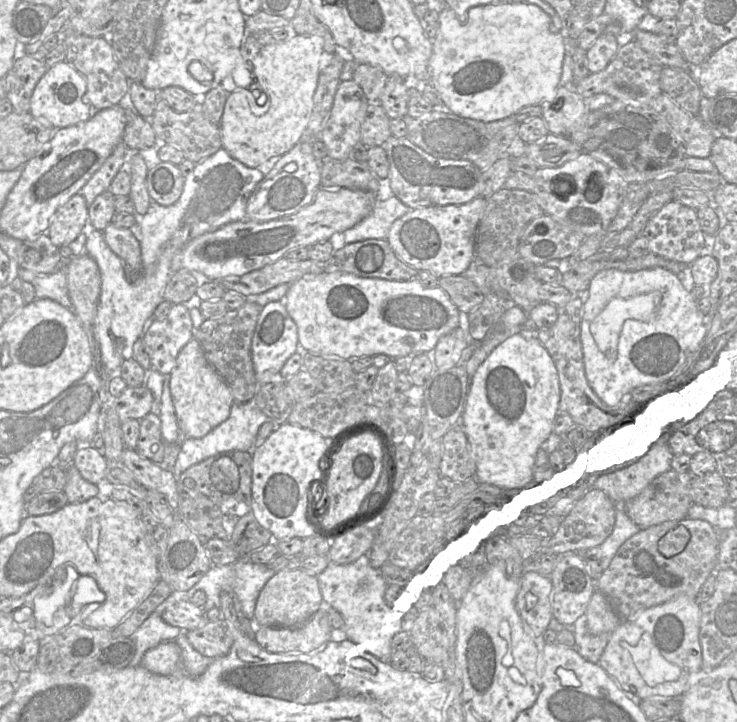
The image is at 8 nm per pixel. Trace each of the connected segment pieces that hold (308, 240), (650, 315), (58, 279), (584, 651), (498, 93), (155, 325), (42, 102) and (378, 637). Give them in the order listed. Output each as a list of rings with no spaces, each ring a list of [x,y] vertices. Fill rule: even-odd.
[[[320,188],[312,202],[298,212],[267,222],[242,220],[229,223],[214,232],[203,234],[188,242],[171,261],[173,273],[188,270],[203,274],[211,281],[223,280],[229,276],[242,276],[251,271],[275,263],[286,253],[300,247],[310,247],[316,243],[324,242],[334,233],[343,233],[352,228],[372,210],[376,195],[370,191],[354,190],[348,188],[323,189]]]
[[[659,291],[625,299],[611,299],[590,324],[591,335],[599,350],[611,360],[615,360],[624,322],[628,319],[640,321],[654,319],[661,300],[662,295]]]
[[[20,268],[18,278],[34,286],[37,299],[48,298],[68,309],[72,309],[72,303],[68,295],[65,268],[57,268],[51,274],[36,274]]]
[[[586,613],[579,617],[572,626],[566,626],[575,637],[574,648],[587,661],[598,663],[607,646],[611,633],[592,635],[587,630]]]
[[[489,3],[469,8],[468,18],[465,24],[460,23],[455,12],[450,7],[445,7],[439,13],[439,31],[432,40],[432,55],[429,60],[429,81],[441,96],[443,105],[450,112],[464,118],[471,118],[483,122],[502,120],[514,115],[520,109],[539,105],[544,101],[553,101],[562,76],[563,61],[568,46],[568,37],[564,32],[557,31],[552,25],[549,15],[535,4],[519,3]]]
[[[182,303],[173,305],[164,320],[152,320],[142,338],[151,368],[169,375],[176,367],[181,349],[194,338],[190,310]]]
[[[66,61],[48,68],[36,84],[31,99],[29,113],[39,122],[55,129],[67,128],[86,122],[93,114],[92,107],[83,101],[87,84],[85,78]]]
[[[367,555],[351,564],[329,563],[317,576],[324,602],[338,611],[347,625],[349,640],[385,663],[390,663],[391,640],[400,630],[400,613],[393,611],[385,601],[388,585],[380,569],[370,565]]]

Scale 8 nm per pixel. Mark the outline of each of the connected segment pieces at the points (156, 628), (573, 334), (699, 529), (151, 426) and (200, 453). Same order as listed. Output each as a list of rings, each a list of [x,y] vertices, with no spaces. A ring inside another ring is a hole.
[[[173,591],[131,636],[136,643],[136,654],[129,664],[130,667],[140,665],[143,655],[149,649],[162,642],[174,641],[183,633],[180,628],[167,624],[162,619],[162,613],[169,606],[187,600],[189,600],[187,591]]]
[[[578,296],[557,308],[557,321],[547,329],[535,330],[534,337],[545,347],[553,359],[559,376],[561,398],[559,412],[567,412],[576,426],[583,427],[589,434],[611,433],[622,428],[634,415],[635,406],[630,403],[630,394],[623,397],[620,407],[605,405],[590,387],[585,374],[583,351],[580,340],[583,304]]]
[[[688,515],[681,520],[668,520],[640,529],[617,549],[609,566],[595,580],[596,589],[608,598],[623,619],[634,618],[650,607],[682,595],[696,599],[707,577],[715,573],[718,549],[718,530],[709,522],[692,519]],[[678,524],[687,528],[690,539],[680,553],[665,557],[658,549],[658,542],[667,531]]]
[[[150,412],[140,420],[140,432],[136,452],[153,463],[159,464],[164,459],[161,420],[158,414]]]
[[[235,402],[230,411],[230,416],[220,425],[211,430],[206,436],[197,439],[186,439],[180,448],[173,474],[176,480],[189,467],[214,455],[228,451],[252,452],[256,446],[257,434],[260,427],[270,421],[253,402]]]

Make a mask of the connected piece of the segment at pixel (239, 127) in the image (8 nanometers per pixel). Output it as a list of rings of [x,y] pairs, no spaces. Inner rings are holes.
[[[294,34],[289,39],[286,39],[281,42],[270,43],[260,48],[257,56],[254,58],[253,61],[253,82],[251,83],[249,88],[238,87],[233,92],[229,93],[224,106],[223,115],[219,124],[221,132],[222,148],[224,148],[232,158],[238,160],[239,162],[243,163],[245,166],[249,168],[257,168],[273,157],[281,157],[282,155],[286,154],[298,143],[298,141],[300,140],[303,132],[305,131],[308,125],[312,113],[313,96],[321,72],[320,61],[323,52],[324,52],[324,39],[317,35]],[[262,93],[264,93],[267,96],[267,101],[265,104],[259,106],[256,103],[256,99],[257,97],[260,97]]]

